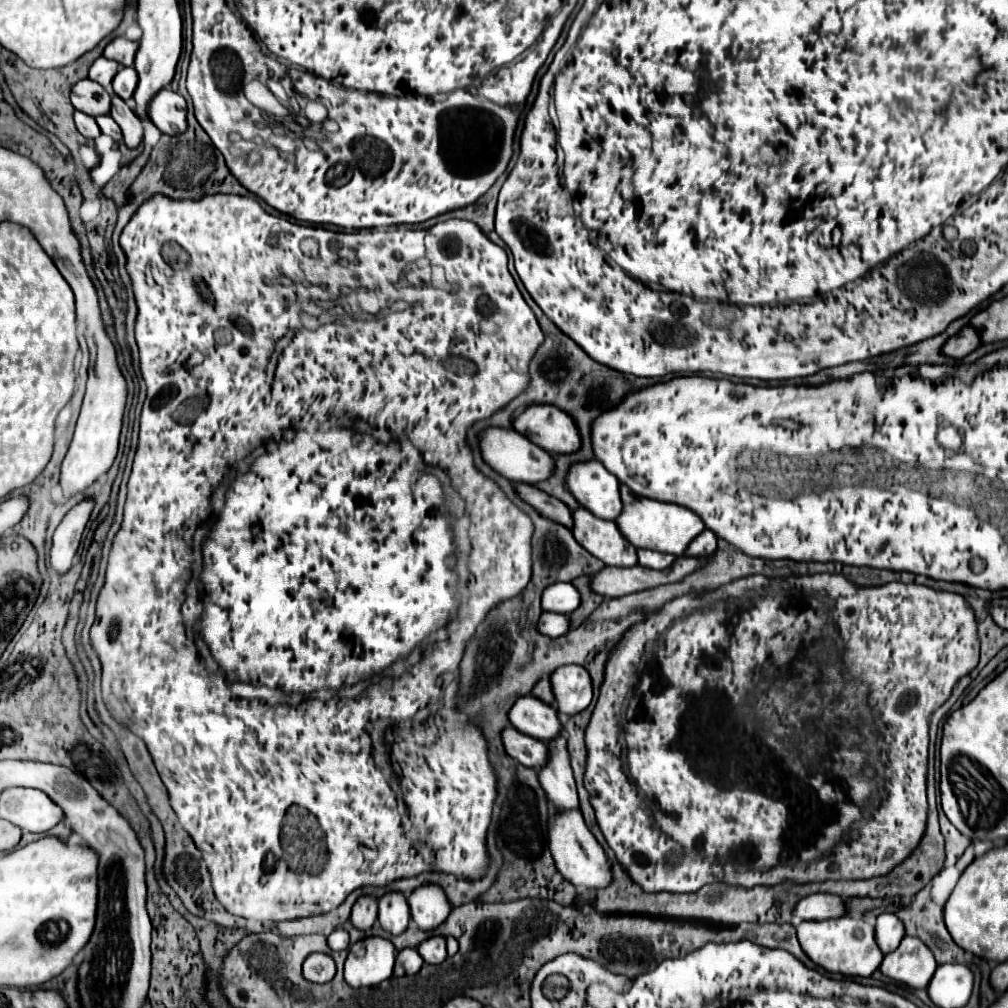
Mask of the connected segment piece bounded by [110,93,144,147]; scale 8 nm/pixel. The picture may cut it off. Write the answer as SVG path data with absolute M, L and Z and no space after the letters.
M110 93L110 97L112 97L110 115L120 125L122 133L124 133L124 143L128 147L138 147L142 141L142 133L144 133L140 117L116 93Z

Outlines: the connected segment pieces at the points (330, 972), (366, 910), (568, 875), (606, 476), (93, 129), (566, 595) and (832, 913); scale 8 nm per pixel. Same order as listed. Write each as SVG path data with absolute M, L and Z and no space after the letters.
M312 953L304 961L304 967L302 967L304 979L310 983L320 983L320 985L332 981L334 973L336 973L334 961L332 961L332 957L328 957L324 953Z
M360 897L352 909L350 921L358 931L368 931L378 915L378 901L372 897Z
M576 809L574 813L558 813L554 817L552 827L548 829L548 837L550 837L550 851L556 861L556 867L566 881L570 881L576 887L590 889L590 891L606 889L612 885L614 881L612 867L606 859L604 849L596 841L596 837L586 829L580 809Z
M600 461L572 465L566 483L576 501L596 517L614 521L622 513L620 481Z
M74 111L74 123L76 123L76 129L88 139L96 139L100 135L100 129L98 129L94 117L90 117L82 111Z
M554 583L542 593L542 609L570 615L580 605L580 593L572 583Z
M814 893L808 897L802 897L794 911L792 911L792 923L800 921L822 921L832 917L844 915L844 901L838 895L830 893Z

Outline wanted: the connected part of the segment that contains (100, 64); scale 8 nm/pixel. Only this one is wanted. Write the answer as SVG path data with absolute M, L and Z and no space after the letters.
M98 57L98 59L92 63L88 77L90 77L92 81L100 83L102 87L110 89L112 79L114 79L114 75L118 73L118 69L120 69L120 65L118 65L116 61L110 61L110 59L106 59L106 57Z

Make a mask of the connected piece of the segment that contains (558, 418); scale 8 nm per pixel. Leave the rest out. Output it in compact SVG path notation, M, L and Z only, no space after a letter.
M534 405L534 409L526 409L526 413L514 421L514 429L548 453L566 455L582 447L574 419L554 409L554 405Z

